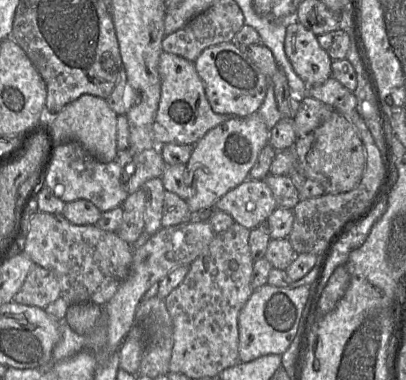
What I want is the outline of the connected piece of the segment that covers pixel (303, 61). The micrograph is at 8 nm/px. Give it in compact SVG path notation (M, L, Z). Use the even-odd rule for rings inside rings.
M294 17L286 29L284 51L294 72L307 86L323 84L331 77L333 60L320 46L317 36Z

